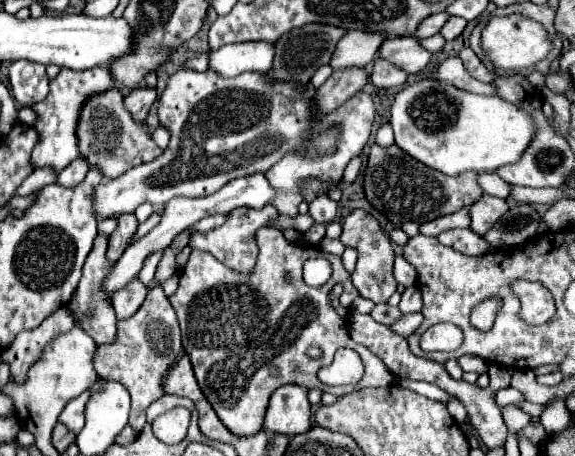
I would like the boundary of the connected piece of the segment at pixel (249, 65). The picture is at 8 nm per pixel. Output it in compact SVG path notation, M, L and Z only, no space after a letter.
M235 43L223 45L211 51L211 69L223 77L235 77L245 71L267 73L273 65L275 45L273 43Z

